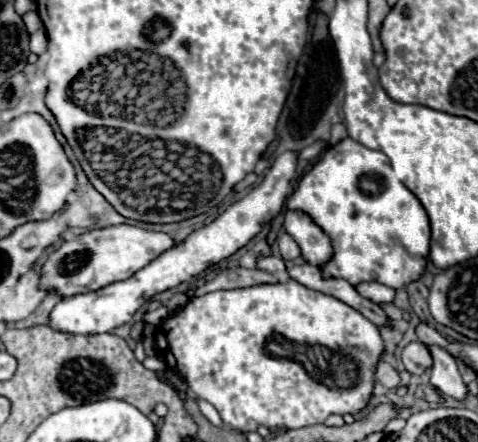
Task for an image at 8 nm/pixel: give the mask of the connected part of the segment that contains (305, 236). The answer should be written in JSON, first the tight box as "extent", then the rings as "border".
{"extent":[283,209,333,265],"border":[[[289,209],[285,213],[283,227],[297,241],[307,263],[323,265],[333,257],[331,237],[327,237],[327,233],[323,233],[323,229],[319,229],[319,225],[315,225],[311,217],[307,217],[307,213]]]}

